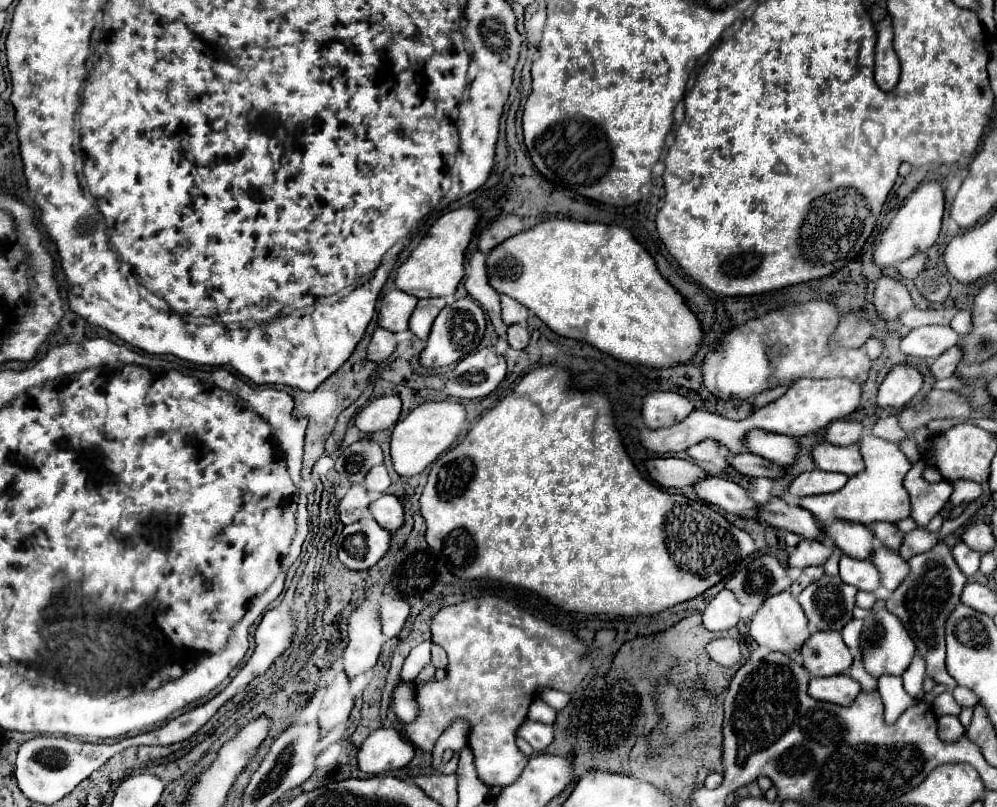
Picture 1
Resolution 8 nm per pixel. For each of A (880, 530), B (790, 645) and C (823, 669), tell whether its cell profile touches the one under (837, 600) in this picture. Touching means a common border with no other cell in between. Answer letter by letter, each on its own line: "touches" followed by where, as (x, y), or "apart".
A: apart
B: touches (804, 614)
C: touches (826, 630)

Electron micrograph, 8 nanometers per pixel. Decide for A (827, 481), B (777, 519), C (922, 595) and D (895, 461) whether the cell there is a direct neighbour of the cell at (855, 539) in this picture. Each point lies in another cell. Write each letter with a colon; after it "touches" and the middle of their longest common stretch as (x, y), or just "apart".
A: apart
B: touches (825, 533)
C: apart
D: touches (843, 519)

